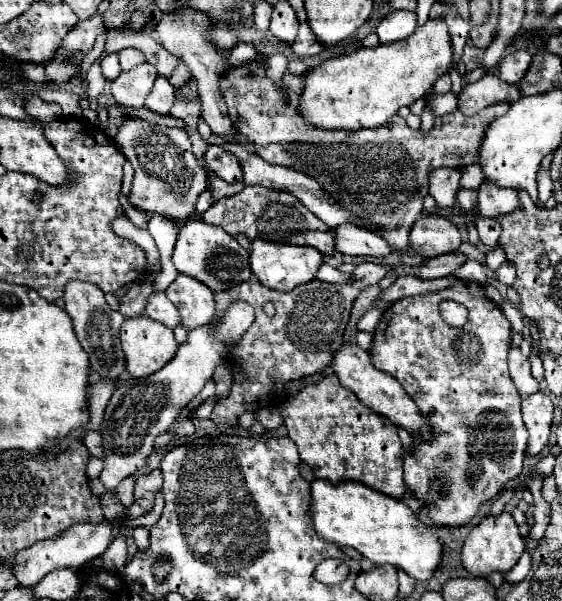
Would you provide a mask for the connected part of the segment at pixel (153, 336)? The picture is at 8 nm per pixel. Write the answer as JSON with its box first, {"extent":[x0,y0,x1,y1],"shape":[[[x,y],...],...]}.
{"extent":[120,315,178,377],"shape":[[[146,315],[126,319],[120,327],[120,341],[122,341],[124,357],[126,357],[126,371],[132,377],[146,377],[146,375],[156,373],[160,367],[164,367],[172,359],[178,347],[178,341],[174,339],[172,329]]]}

